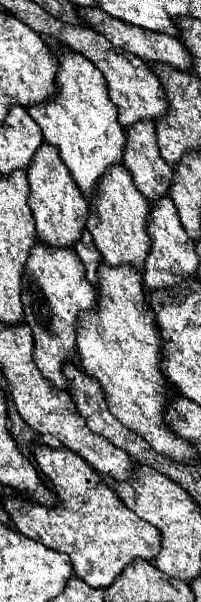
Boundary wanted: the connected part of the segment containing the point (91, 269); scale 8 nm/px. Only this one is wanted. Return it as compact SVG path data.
M86 229L82 231L82 237L74 243L74 249L76 249L76 253L80 255L80 259L82 259L84 267L86 267L86 277L88 277L88 281L90 281L94 287L98 287L96 269L98 269L98 263L100 263L102 255L100 255L100 251L96 249L96 245L94 245L94 241L92 241L92 235L90 235Z

